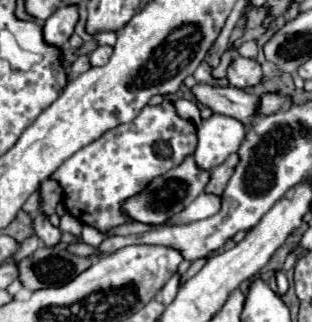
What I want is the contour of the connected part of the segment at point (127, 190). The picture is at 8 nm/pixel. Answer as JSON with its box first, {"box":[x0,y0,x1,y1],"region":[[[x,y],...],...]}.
{"box":[51,100,195,232],"region":[[[163,100],[159,106],[145,106],[133,122],[105,132],[93,144],[75,152],[51,178],[63,186],[65,208],[69,214],[99,232],[107,232],[115,226],[133,222],[125,212],[121,212],[127,198],[139,194],[155,176],[179,166],[195,152],[195,148],[195,124],[177,116],[173,102]]]}

